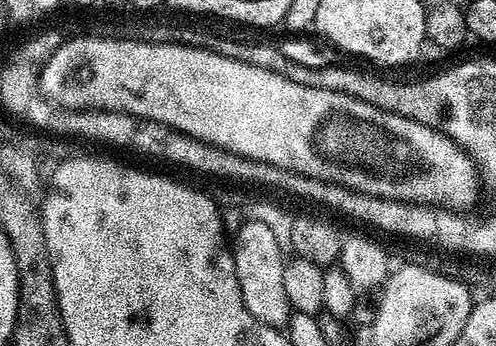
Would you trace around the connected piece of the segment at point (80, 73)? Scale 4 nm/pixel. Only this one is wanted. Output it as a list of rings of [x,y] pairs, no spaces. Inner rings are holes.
[[[92,34],[77,36],[74,40],[66,39],[53,54],[45,66],[41,68],[40,92],[49,101],[61,108],[89,109],[91,111],[119,111],[123,114],[138,116],[144,120],[154,120],[166,124],[180,132],[186,132],[191,138],[214,144],[228,152],[239,154],[243,158],[251,158],[259,162],[267,162],[271,166],[287,168],[299,172],[309,178],[323,180],[328,184],[338,184],[341,188],[350,188],[352,192],[362,192],[368,196],[378,196],[384,200],[401,200],[404,204],[423,204],[448,208],[450,210],[469,210],[477,200],[479,190],[479,169],[473,163],[473,157],[460,148],[455,141],[447,138],[434,128],[423,126],[414,120],[403,118],[399,114],[391,114],[387,110],[379,110],[367,102],[359,102],[359,98],[339,94],[335,90],[315,90],[311,86],[299,86],[299,82],[287,82],[287,78],[279,78],[279,74],[271,74],[271,70],[260,69],[233,58],[221,56],[207,46],[191,46],[187,44],[169,43],[152,44],[149,41],[132,38],[117,39],[114,36],[95,37]]]

